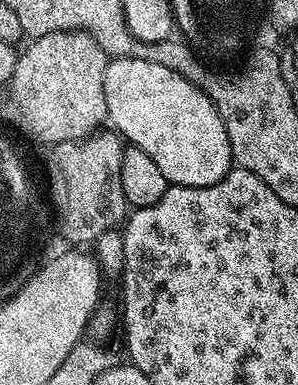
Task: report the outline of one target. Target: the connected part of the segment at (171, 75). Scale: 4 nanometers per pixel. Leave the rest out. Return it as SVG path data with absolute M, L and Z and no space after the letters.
M140 57L108 60L105 71L107 115L114 132L145 151L172 185L212 185L233 168L229 135L215 102L199 86L161 63Z

